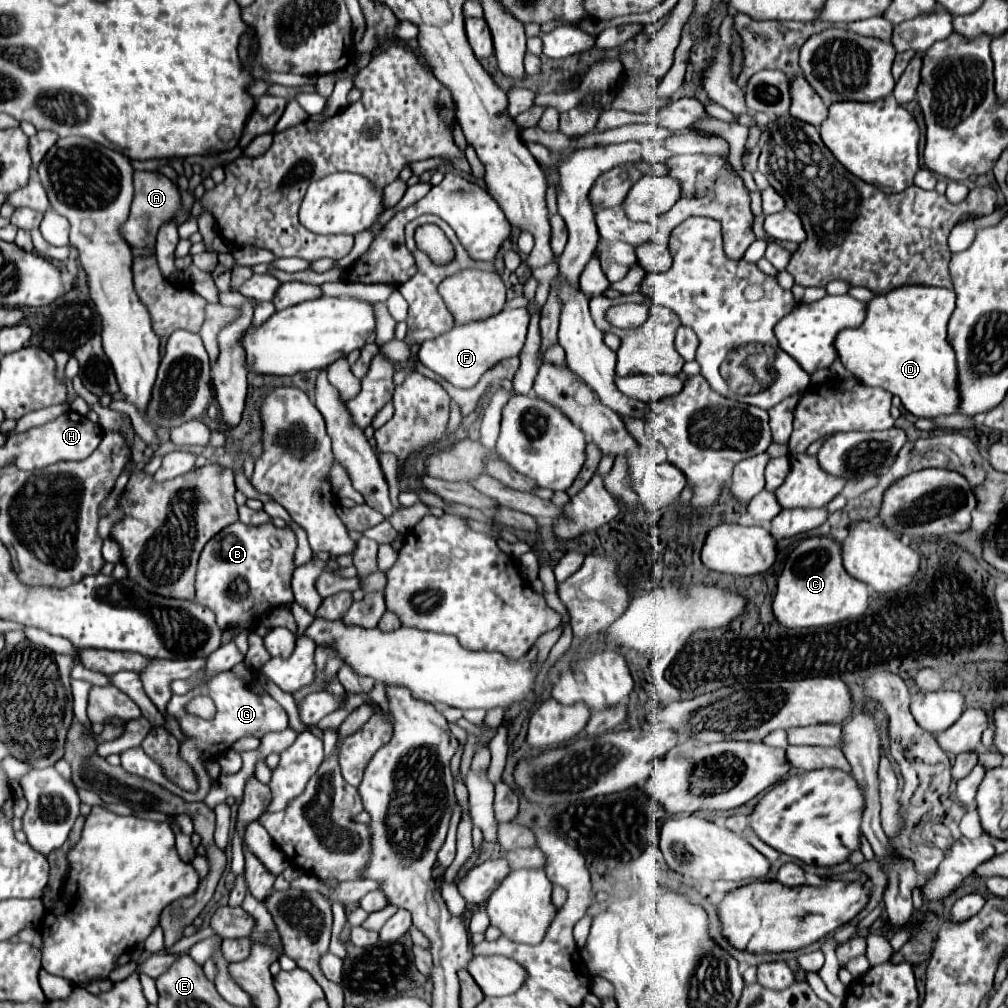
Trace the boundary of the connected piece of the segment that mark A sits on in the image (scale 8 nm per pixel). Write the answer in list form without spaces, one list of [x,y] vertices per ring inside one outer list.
[[[137,171],[135,173],[135,199],[131,205],[131,215],[129,215],[127,223],[121,227],[121,233],[129,241],[131,247],[155,249],[155,239],[157,239],[157,231],[161,225],[165,225],[167,221],[175,221],[177,225],[181,225],[189,219],[189,215],[179,215],[181,209],[183,209],[181,195],[169,177],[165,177],[163,173],[159,175],[159,173],[149,173],[149,171]]]

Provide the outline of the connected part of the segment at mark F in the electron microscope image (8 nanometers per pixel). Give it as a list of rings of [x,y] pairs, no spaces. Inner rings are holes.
[[[503,309],[501,313],[489,317],[487,321],[455,325],[451,331],[443,333],[437,339],[425,341],[419,349],[419,361],[423,367],[437,373],[441,379],[459,389],[471,389],[481,379],[481,375],[491,369],[495,363],[507,357],[519,355],[525,345],[529,325],[529,311],[521,309]]]

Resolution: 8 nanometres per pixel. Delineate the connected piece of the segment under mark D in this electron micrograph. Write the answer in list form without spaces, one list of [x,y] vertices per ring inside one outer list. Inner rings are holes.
[[[905,285],[893,289],[893,293],[877,295],[867,303],[867,317],[861,327],[845,329],[835,339],[835,349],[841,363],[865,385],[883,387],[885,391],[897,395],[903,407],[925,419],[935,419],[941,415],[953,415],[959,411],[959,373],[955,351],[947,341],[947,317],[955,307],[955,293],[943,287],[923,287]]]

